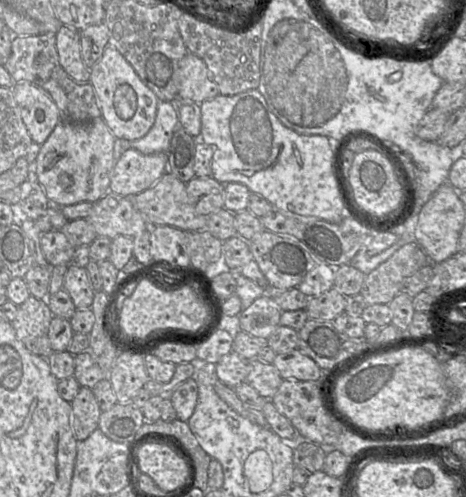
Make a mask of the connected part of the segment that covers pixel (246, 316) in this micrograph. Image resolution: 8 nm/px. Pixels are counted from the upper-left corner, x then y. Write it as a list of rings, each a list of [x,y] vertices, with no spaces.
[[[264,294],[238,315],[239,330],[261,340],[267,340],[280,326],[281,313],[282,310],[272,296]]]

